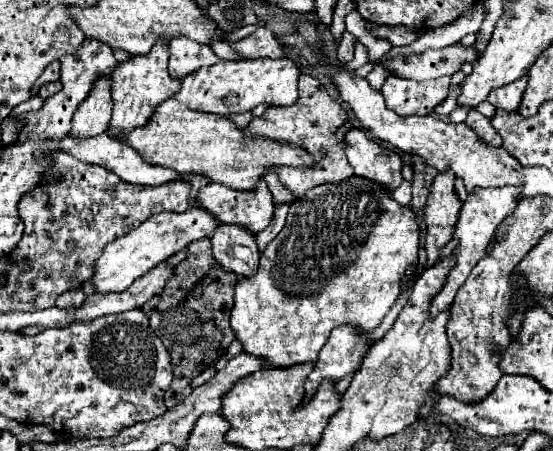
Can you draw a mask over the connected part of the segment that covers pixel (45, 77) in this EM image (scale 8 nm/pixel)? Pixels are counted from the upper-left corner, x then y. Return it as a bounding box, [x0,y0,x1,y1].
[34,61,60,93]

